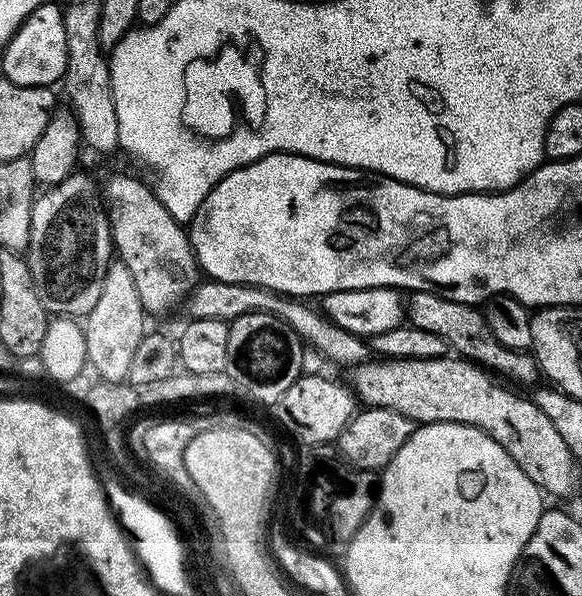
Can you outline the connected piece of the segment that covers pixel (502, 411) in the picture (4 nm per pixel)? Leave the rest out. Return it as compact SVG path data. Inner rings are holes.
M455 354L429 358L428 360L392 360L390 358L368 358L352 367L351 384L354 395L364 405L373 408L388 408L397 414L405 414L416 425L424 424L468 424L493 438L525 471L527 458L543 450L563 450L565 438L557 434L553 422L541 414L530 395L522 396L511 388L506 388L502 379L496 378L488 369Z

